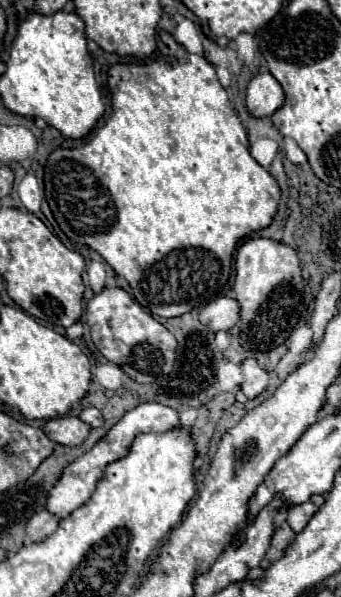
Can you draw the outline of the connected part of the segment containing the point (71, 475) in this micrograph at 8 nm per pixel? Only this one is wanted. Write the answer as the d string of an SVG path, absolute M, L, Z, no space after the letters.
M140 404L140 406L136 406L134 410L126 412L126 414L106 432L106 436L94 444L92 450L88 450L84 456L80 456L78 460L70 462L70 464L62 470L58 482L56 482L56 484L50 488L50 492L48 492L46 510L48 510L50 514L54 514L58 520L66 518L74 508L80 508L80 506L92 496L92 492L94 492L94 488L96 488L96 482L102 478L102 472L104 472L106 464L110 464L110 462L114 462L114 460L126 456L126 452L128 452L128 448L130 448L130 444L132 444L132 440L134 440L136 434L140 434L140 432L166 432L166 430L170 430L170 428L178 426L178 424L180 424L180 422L178 422L176 410L172 410L172 408L168 408L168 406L162 406L162 404Z

